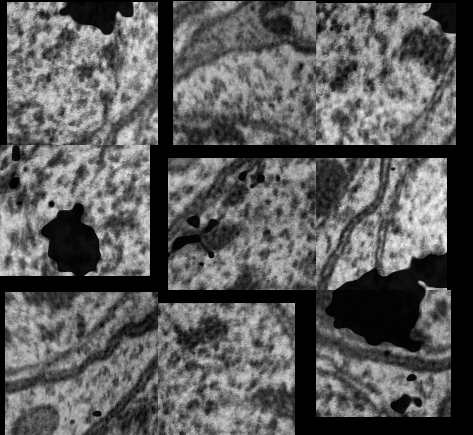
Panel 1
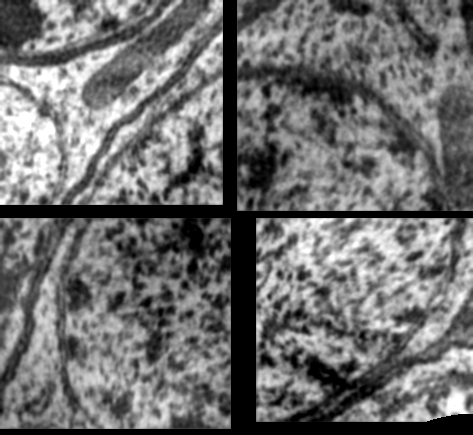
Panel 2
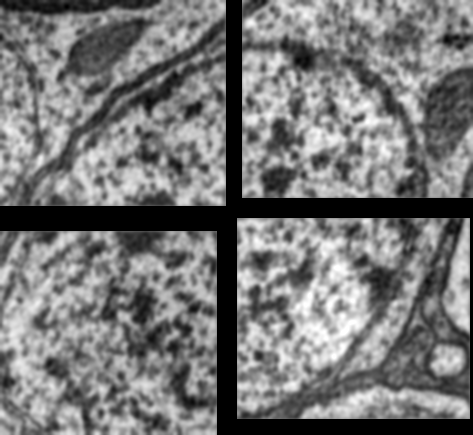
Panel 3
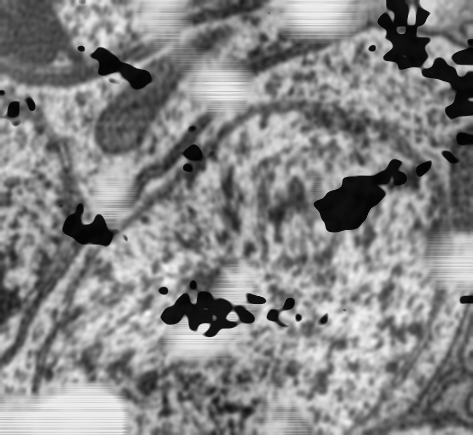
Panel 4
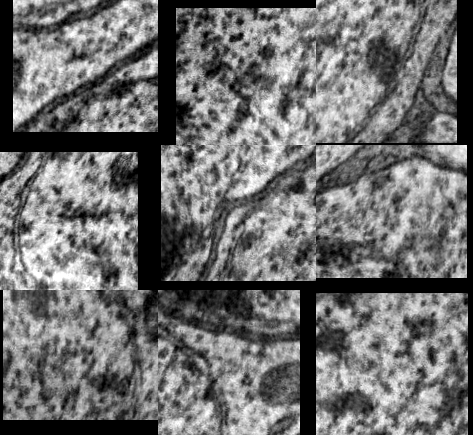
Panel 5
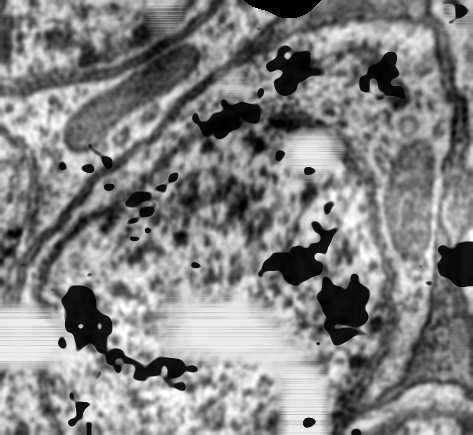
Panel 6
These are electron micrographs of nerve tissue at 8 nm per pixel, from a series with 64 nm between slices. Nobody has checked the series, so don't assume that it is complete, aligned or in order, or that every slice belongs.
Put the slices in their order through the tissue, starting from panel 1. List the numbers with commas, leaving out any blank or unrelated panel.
1, 5, 3, 4, 2, 6

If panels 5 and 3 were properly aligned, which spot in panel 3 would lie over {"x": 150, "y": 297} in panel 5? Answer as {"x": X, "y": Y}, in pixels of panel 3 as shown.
{"x": 429, "y": 101}

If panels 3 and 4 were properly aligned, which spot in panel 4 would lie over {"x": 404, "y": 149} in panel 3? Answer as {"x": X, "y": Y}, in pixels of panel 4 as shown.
{"x": 435, "y": 199}

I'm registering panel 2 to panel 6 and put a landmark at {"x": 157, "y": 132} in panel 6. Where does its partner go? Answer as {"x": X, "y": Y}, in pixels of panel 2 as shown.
{"x": 167, "y": 84}

